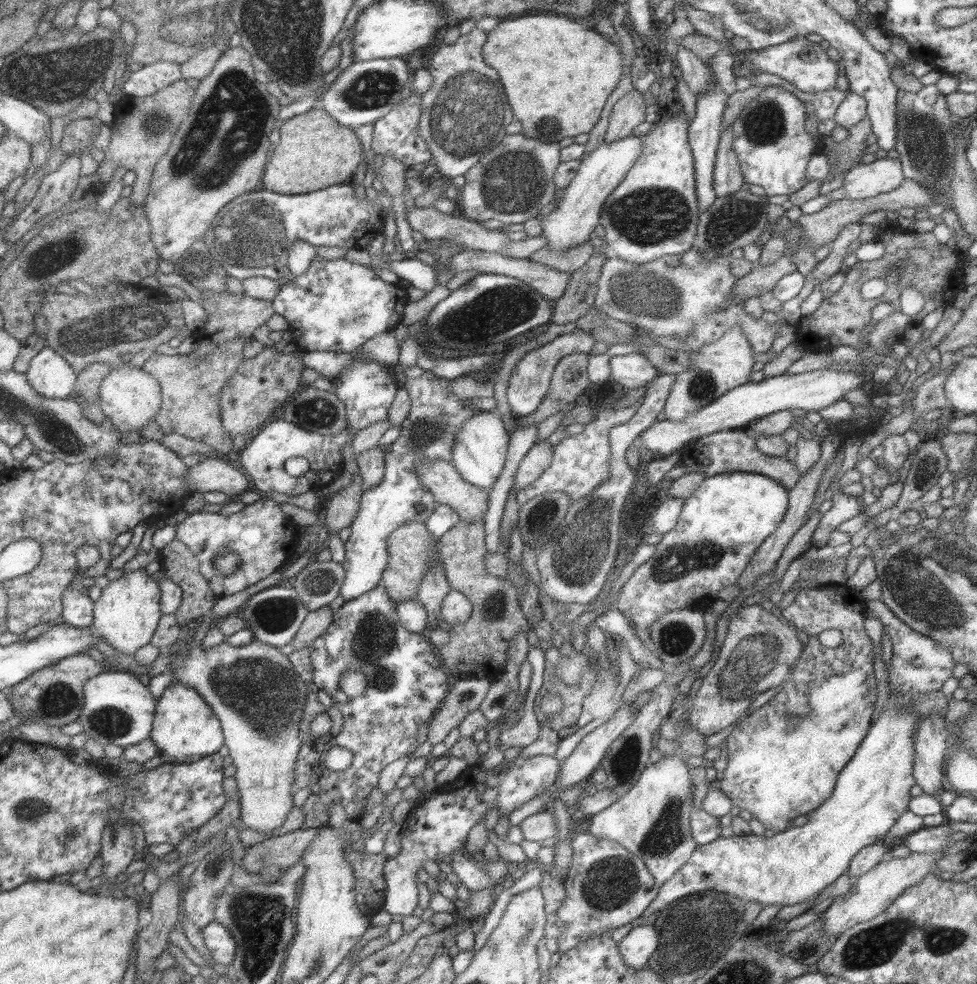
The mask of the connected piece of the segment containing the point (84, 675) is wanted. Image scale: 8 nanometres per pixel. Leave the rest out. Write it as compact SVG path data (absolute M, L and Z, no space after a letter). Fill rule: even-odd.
M84 652L71 654L71 656L59 659L55 664L32 672L27 678L10 686L3 693L12 706L13 716L17 715L20 722L60 727L75 721L78 717L83 706L83 683L105 669L102 663L98 663Z

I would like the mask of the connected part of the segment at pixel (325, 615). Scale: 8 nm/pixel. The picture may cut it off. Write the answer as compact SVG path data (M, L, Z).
M323 606L314 611L308 611L301 627L291 640L295 652L306 651L308 646L325 632L331 623L332 612L328 606Z

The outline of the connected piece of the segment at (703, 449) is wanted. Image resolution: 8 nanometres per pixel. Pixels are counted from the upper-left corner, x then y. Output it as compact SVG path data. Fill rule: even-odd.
M736 429L721 430L700 436L689 441L682 449L683 466L688 472L703 473L705 476L721 474L723 472L743 471L759 473L789 491L798 482L800 477L796 466L783 457L774 457L763 454L755 448L754 438L749 438L743 431Z

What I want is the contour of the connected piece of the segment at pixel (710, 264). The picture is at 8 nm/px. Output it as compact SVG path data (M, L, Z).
M691 246L679 256L680 262L676 266L667 265L666 257L635 266L610 253L603 261L598 276L593 306L610 319L634 325L639 333L646 333L652 338L688 336L691 346L703 346L715 342L736 324L753 353L771 350L771 342L781 322L768 323L762 317L752 317L743 311L744 302L725 304L733 299L731 291L736 283L729 270L729 254L702 259L702 254Z

